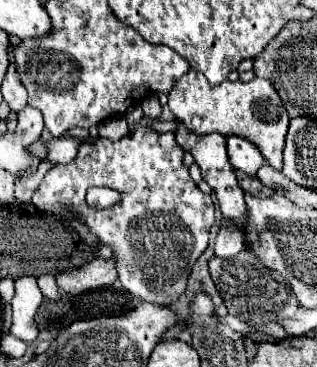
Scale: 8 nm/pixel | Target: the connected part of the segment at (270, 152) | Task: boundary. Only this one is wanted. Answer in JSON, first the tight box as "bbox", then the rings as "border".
{"bbox":[168,69,290,171],"border":[[[190,69],[174,83],[168,107],[176,115],[176,119],[182,121],[190,131],[200,135],[220,133],[224,137],[228,135],[244,137],[264,153],[268,165],[272,165],[278,171],[282,169],[282,149],[290,117],[284,109],[280,95],[272,87],[272,83],[268,83],[268,79],[254,77],[248,83],[226,79],[220,85],[212,87],[204,79],[204,75],[198,77],[198,73]]]}

